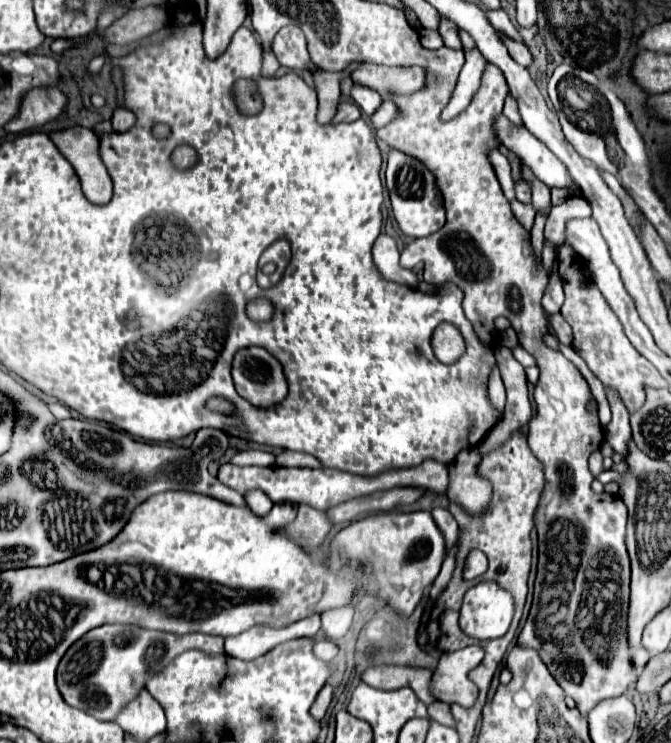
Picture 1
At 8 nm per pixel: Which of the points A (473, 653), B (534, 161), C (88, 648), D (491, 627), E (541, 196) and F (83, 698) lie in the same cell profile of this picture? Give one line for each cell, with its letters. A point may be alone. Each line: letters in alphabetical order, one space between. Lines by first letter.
A
B
C F
D
E

